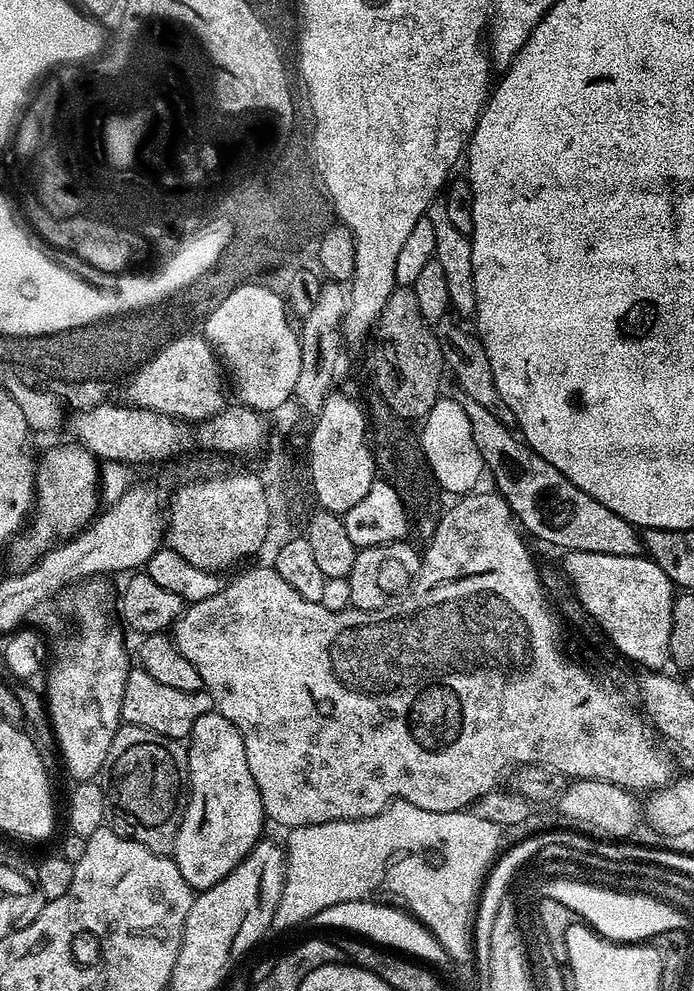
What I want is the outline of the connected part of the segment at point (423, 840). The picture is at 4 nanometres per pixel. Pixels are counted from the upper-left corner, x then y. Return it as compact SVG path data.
M393 802L387 808L374 814L370 818L361 820L335 820L334 822L322 822L314 826L302 826L301 828L291 829L287 833L288 844L286 843L286 867L284 870L284 889L278 902L278 908L272 919L272 928L296 928L299 924L307 925L319 911L325 910L326 907L335 906L339 903L359 900L371 888L387 888L392 892L399 892L401 899L399 903L403 905L408 912L417 918L432 932L434 938L438 940L445 948L452 959L453 965L467 965L472 958L472 942L474 939L474 929L476 927L476 913L480 906L480 897L484 891L484 881L488 879L488 874L496 864L500 848L500 835L502 829L495 825L494 822L486 822L485 819L476 818L470 810L461 810L459 812L431 812L422 810L413 804L403 802Z

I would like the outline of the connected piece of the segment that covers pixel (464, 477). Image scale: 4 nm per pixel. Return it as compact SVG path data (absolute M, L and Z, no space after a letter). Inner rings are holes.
M437 399L430 414L422 421L424 429L418 432L420 448L437 484L445 493L468 494L479 485L476 483L480 475L485 475L484 459L482 454L478 454L478 445L474 443L474 434L470 431L470 418L466 418L466 410L462 410L459 399L444 399Z

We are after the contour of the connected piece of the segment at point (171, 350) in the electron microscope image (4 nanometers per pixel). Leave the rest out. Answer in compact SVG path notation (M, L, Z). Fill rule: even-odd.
M187 334L177 336L163 348L158 349L152 357L139 365L127 377L128 380L128 400L129 405L138 408L150 408L154 412L160 412L164 416L173 416L176 420L185 422L203 422L211 416L217 416L226 407L224 401L224 384L220 381L222 376L222 364L218 359L213 347L200 334Z

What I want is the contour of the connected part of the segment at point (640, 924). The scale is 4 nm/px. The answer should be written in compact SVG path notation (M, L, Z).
M570 882L550 884L540 890L548 899L556 900L570 910L593 931L616 944L638 944L643 940L661 937L658 930L658 904L646 898L617 896L617 891L586 888Z

